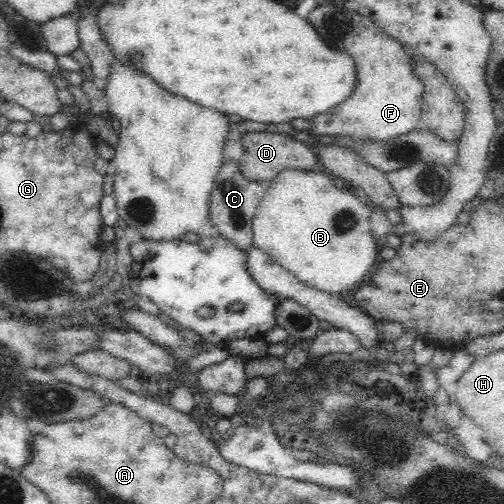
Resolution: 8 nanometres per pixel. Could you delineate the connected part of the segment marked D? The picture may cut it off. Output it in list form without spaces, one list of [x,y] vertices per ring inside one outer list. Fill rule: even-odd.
[[[265,131],[248,132],[241,136],[243,153],[239,161],[244,178],[259,183],[270,182],[279,172],[286,169],[298,169],[303,171],[316,170],[318,164],[314,151],[303,142],[300,142],[291,135],[281,133],[269,133]]]

